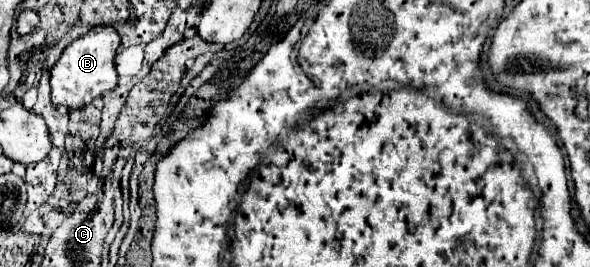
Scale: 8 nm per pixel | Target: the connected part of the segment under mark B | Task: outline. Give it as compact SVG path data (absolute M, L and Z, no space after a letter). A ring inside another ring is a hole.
M96 26L86 36L72 42L52 68L52 104L56 108L64 106L68 110L84 108L94 98L102 96L108 90L114 90L118 84L118 74L114 68L114 58L120 48L120 36L112 26Z

